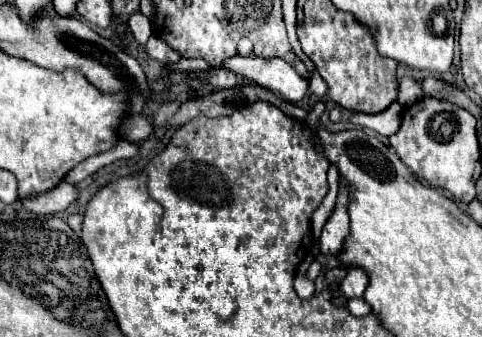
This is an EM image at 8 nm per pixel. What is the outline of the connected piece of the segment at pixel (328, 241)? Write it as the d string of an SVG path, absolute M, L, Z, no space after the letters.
M339 177L339 195L337 195L337 205L331 217L327 219L323 233L321 233L321 253L333 255L343 251L345 239L349 237L349 213L347 212L349 202L349 192L345 184L345 179Z

